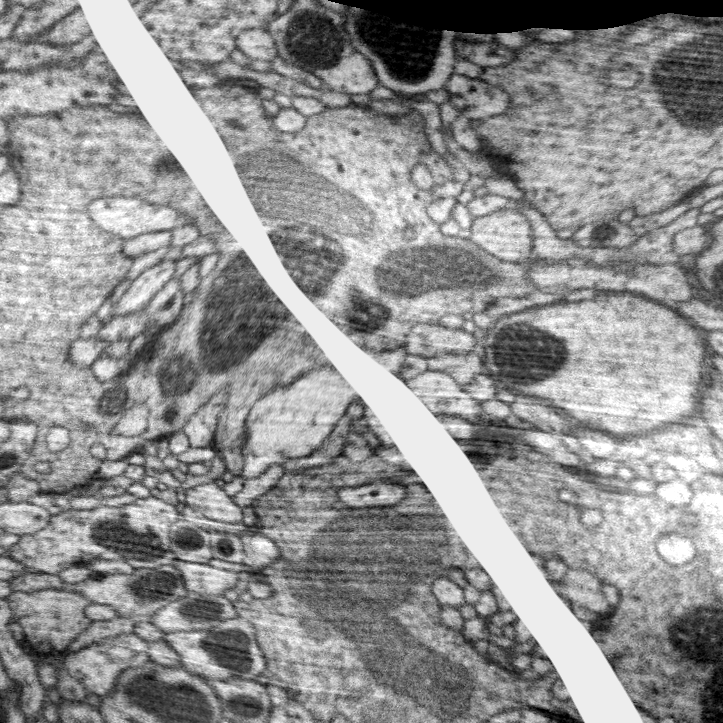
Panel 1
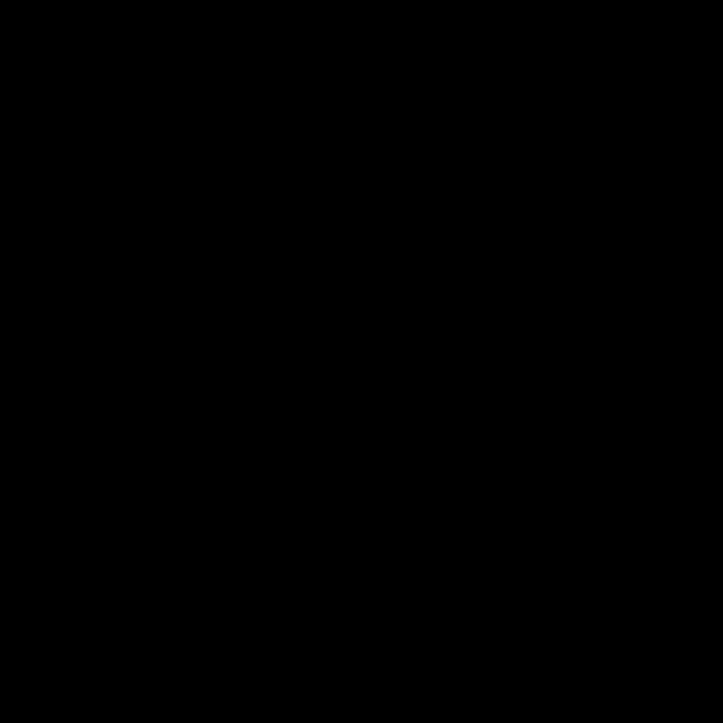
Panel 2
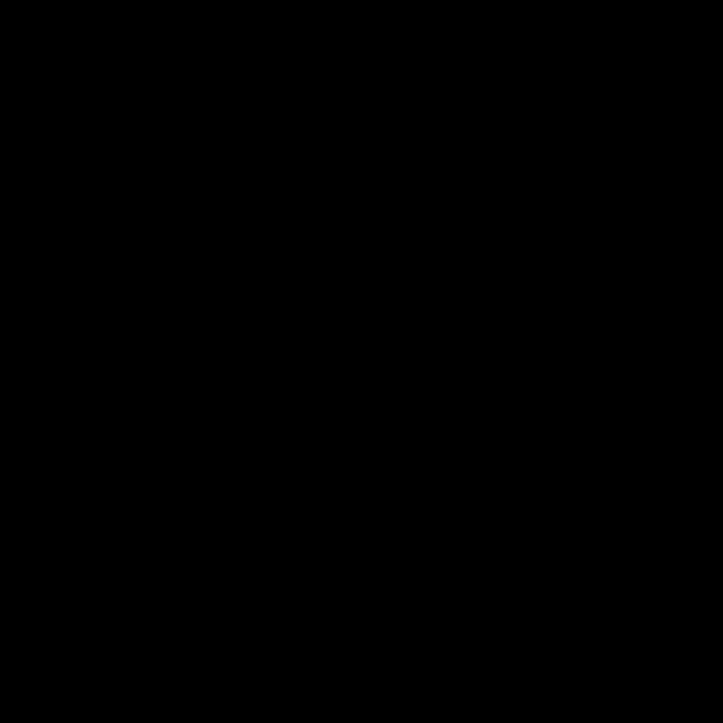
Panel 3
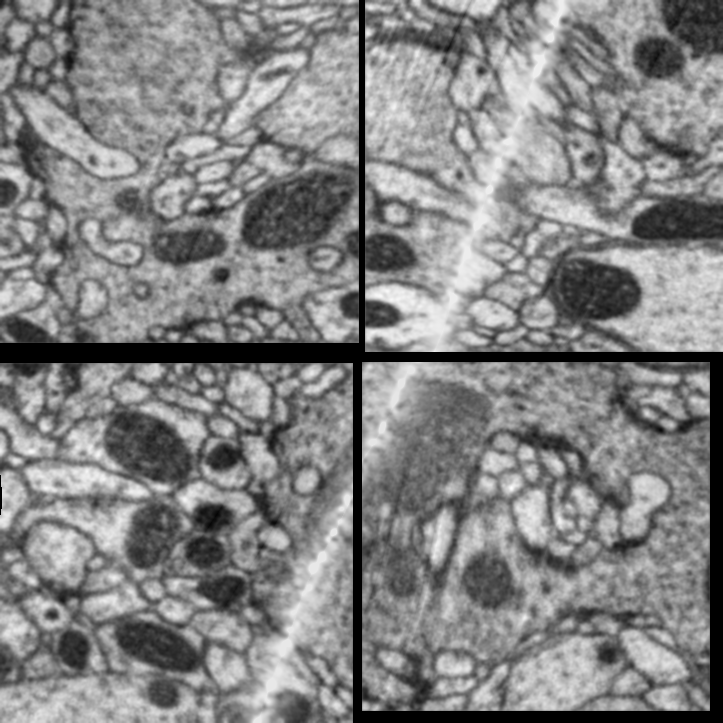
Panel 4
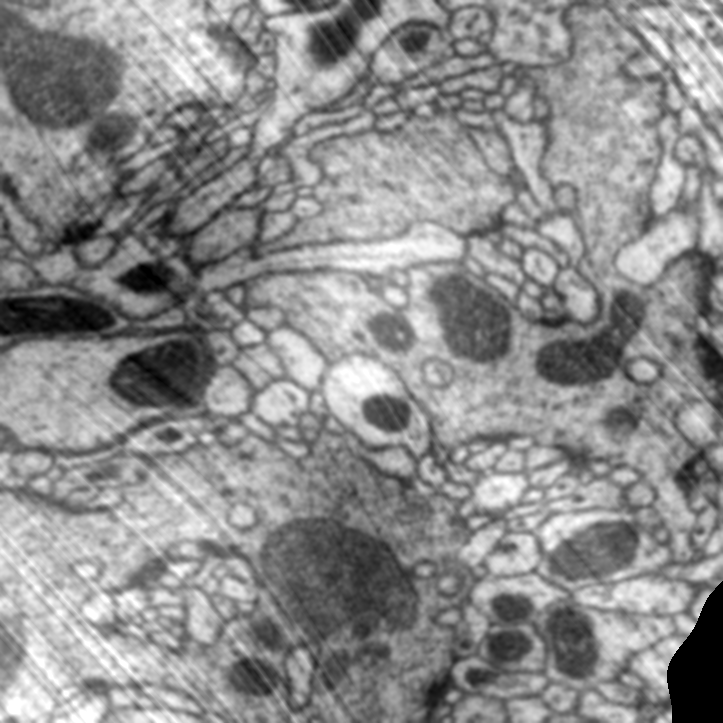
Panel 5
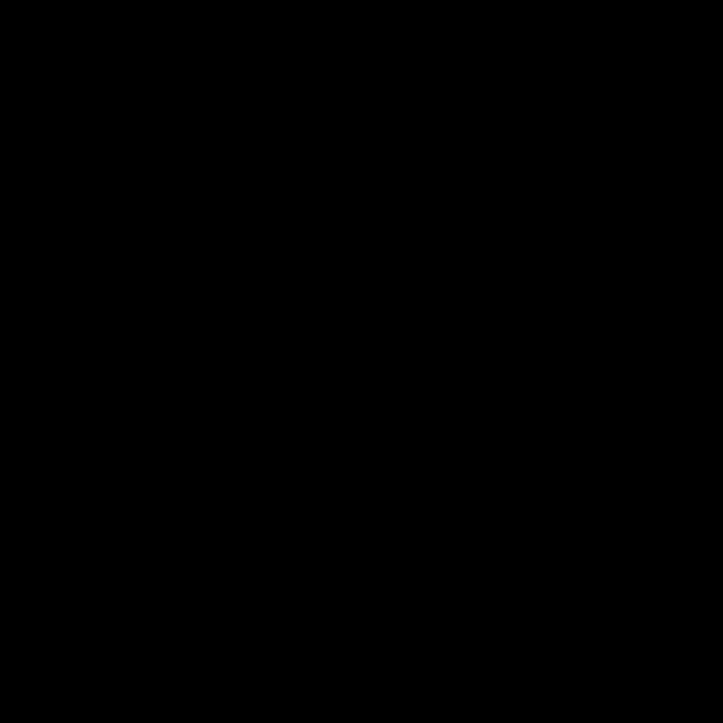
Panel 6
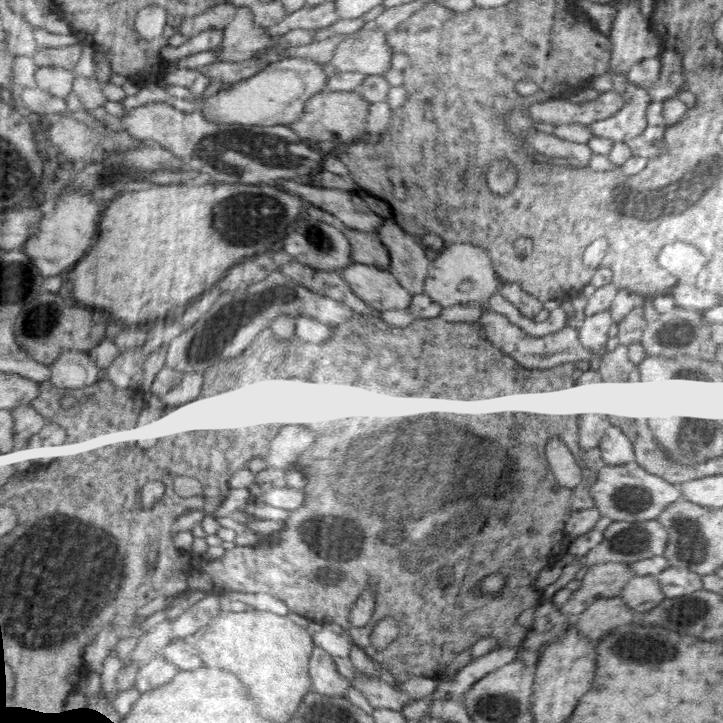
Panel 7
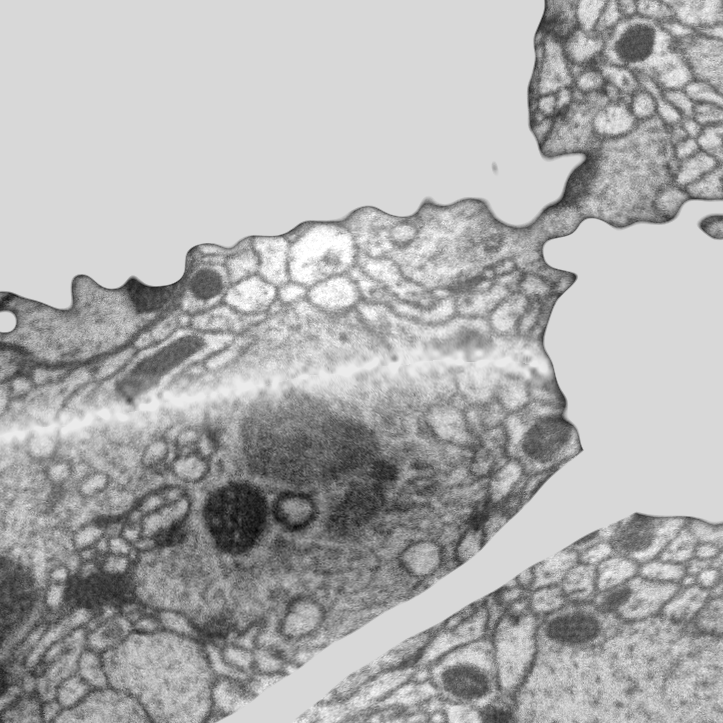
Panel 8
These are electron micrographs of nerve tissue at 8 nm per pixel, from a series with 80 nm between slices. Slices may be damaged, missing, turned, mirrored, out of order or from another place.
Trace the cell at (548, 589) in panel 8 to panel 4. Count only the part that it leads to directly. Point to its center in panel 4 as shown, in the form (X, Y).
(229, 671)

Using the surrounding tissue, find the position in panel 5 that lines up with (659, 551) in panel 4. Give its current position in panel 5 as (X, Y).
(70, 625)

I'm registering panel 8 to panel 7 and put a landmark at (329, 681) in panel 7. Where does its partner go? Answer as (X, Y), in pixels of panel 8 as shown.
(234, 701)

